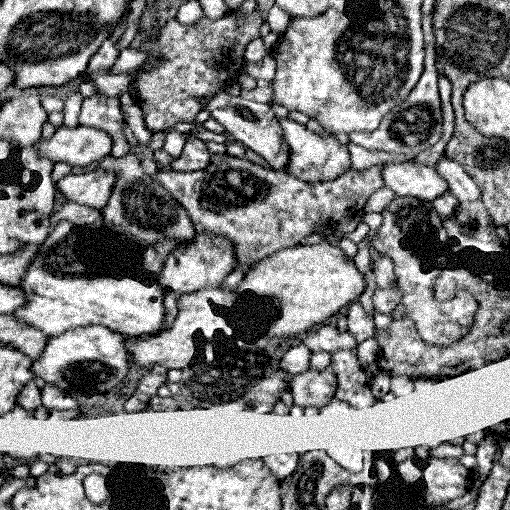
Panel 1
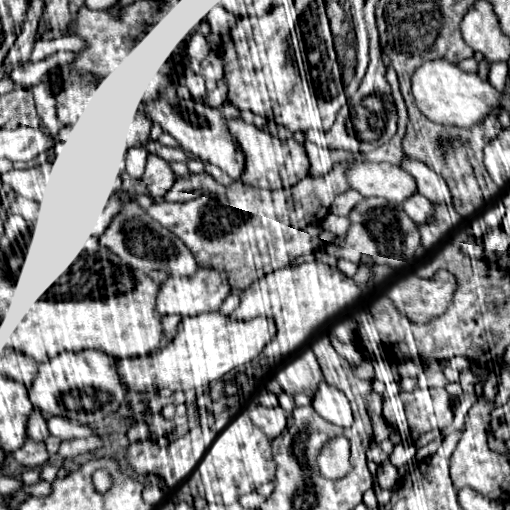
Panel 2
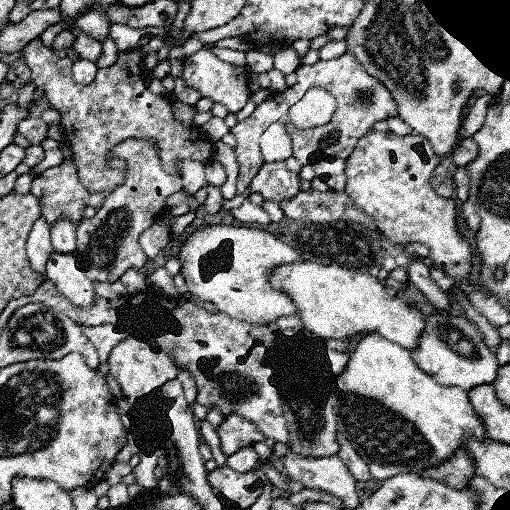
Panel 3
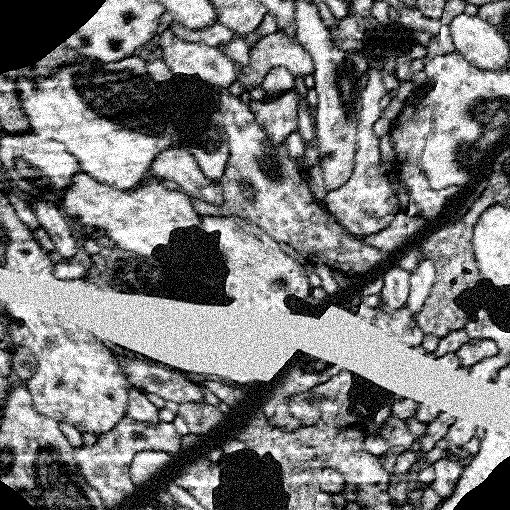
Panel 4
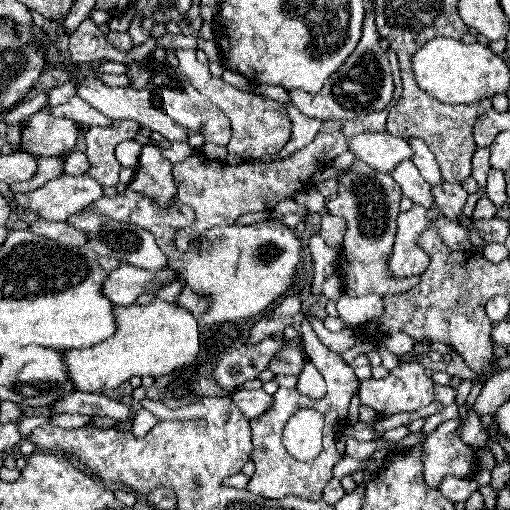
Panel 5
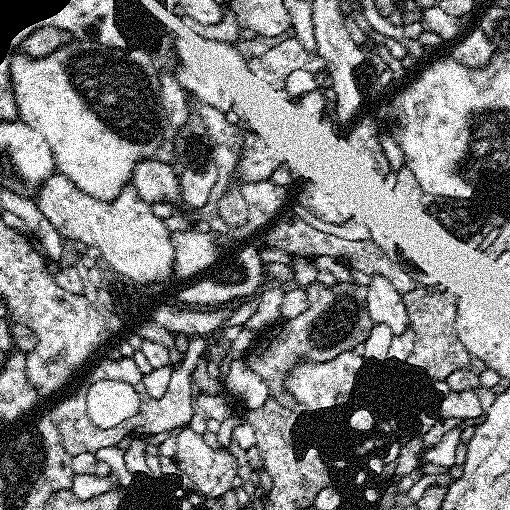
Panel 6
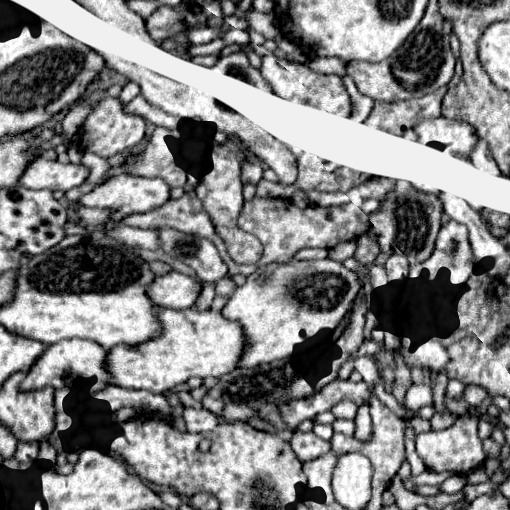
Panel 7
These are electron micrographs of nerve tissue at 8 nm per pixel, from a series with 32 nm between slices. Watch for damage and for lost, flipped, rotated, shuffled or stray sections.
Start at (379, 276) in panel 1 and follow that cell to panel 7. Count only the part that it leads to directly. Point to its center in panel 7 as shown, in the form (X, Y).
(398, 267)

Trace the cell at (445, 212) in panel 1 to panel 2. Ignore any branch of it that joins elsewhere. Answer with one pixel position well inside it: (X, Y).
(422, 212)

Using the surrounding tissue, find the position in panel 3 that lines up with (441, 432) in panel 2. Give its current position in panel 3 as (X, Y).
(216, 49)

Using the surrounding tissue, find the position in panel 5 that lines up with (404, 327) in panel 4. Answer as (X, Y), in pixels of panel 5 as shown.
(443, 197)

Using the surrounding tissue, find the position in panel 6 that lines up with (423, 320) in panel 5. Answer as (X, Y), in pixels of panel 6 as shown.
(275, 445)

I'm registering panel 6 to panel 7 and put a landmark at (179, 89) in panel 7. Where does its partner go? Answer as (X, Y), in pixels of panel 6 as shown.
(339, 29)

